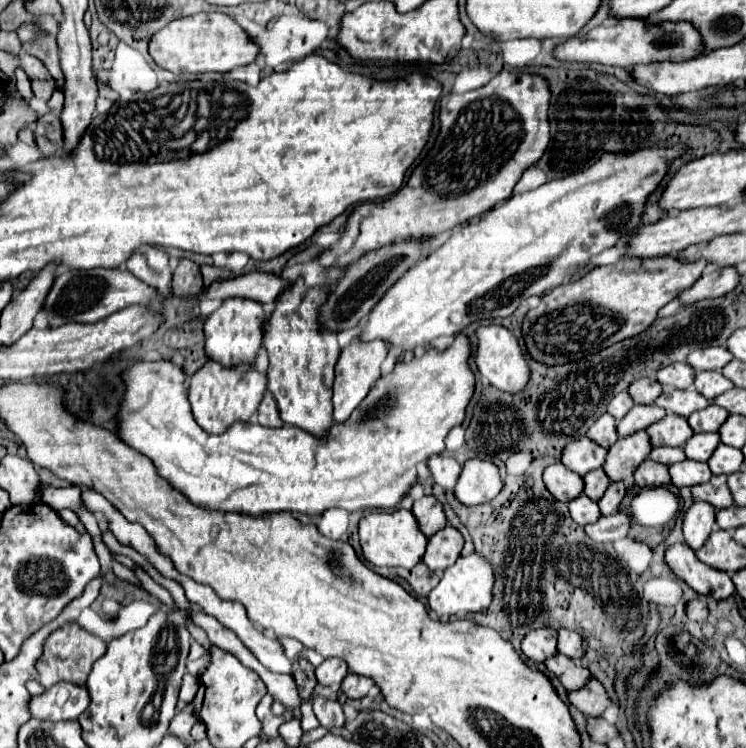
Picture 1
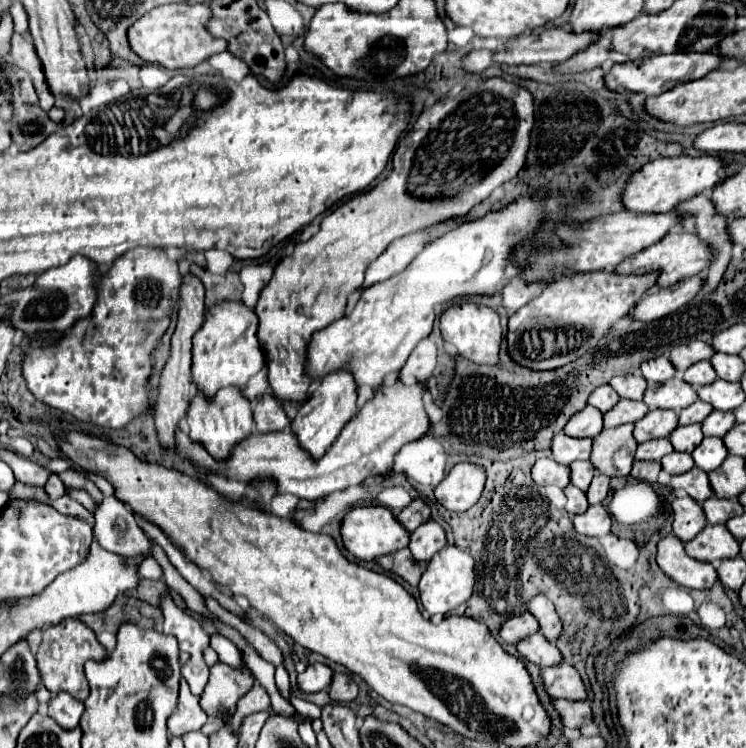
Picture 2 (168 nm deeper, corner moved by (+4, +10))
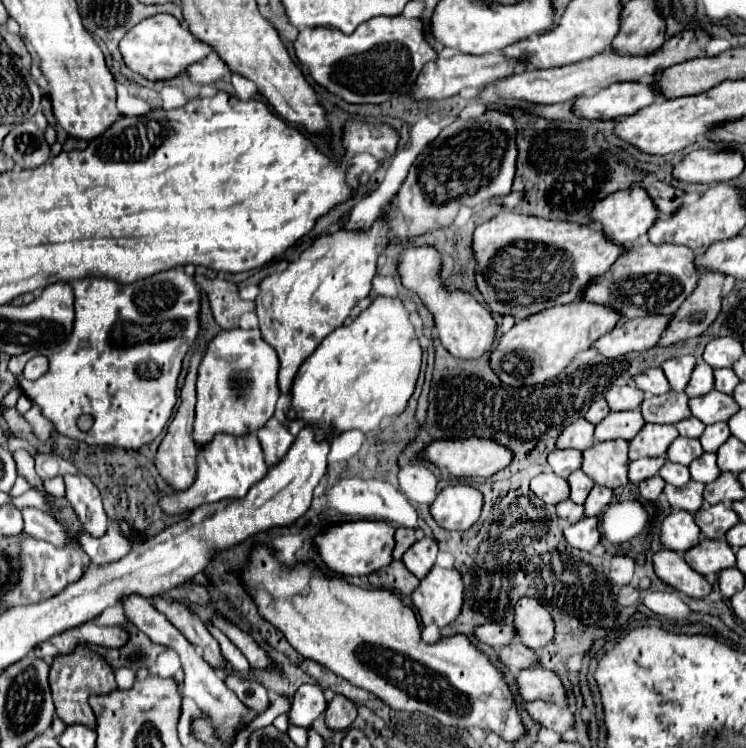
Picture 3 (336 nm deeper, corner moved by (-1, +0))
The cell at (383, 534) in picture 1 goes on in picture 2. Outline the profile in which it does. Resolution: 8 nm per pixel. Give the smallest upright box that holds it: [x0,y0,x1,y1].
[341,507,409,561]

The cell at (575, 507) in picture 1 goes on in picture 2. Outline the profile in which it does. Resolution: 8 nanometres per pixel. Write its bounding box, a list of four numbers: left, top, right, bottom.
[565,485,589,515]

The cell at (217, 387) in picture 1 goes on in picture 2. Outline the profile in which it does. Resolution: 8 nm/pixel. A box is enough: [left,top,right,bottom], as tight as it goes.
[187,387,253,461]

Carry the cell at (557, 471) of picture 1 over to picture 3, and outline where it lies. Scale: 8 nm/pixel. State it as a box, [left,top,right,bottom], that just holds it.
[530,471,570,503]

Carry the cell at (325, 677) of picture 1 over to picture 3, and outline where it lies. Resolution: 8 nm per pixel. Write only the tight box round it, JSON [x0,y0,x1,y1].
[290,685,326,727]

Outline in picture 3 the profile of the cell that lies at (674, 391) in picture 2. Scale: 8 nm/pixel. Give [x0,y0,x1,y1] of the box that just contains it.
[640,391,690,425]

